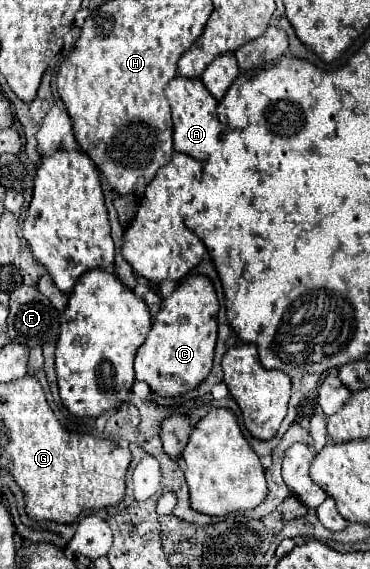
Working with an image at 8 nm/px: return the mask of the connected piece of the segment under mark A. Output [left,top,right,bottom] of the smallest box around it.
[165,75,221,161]

